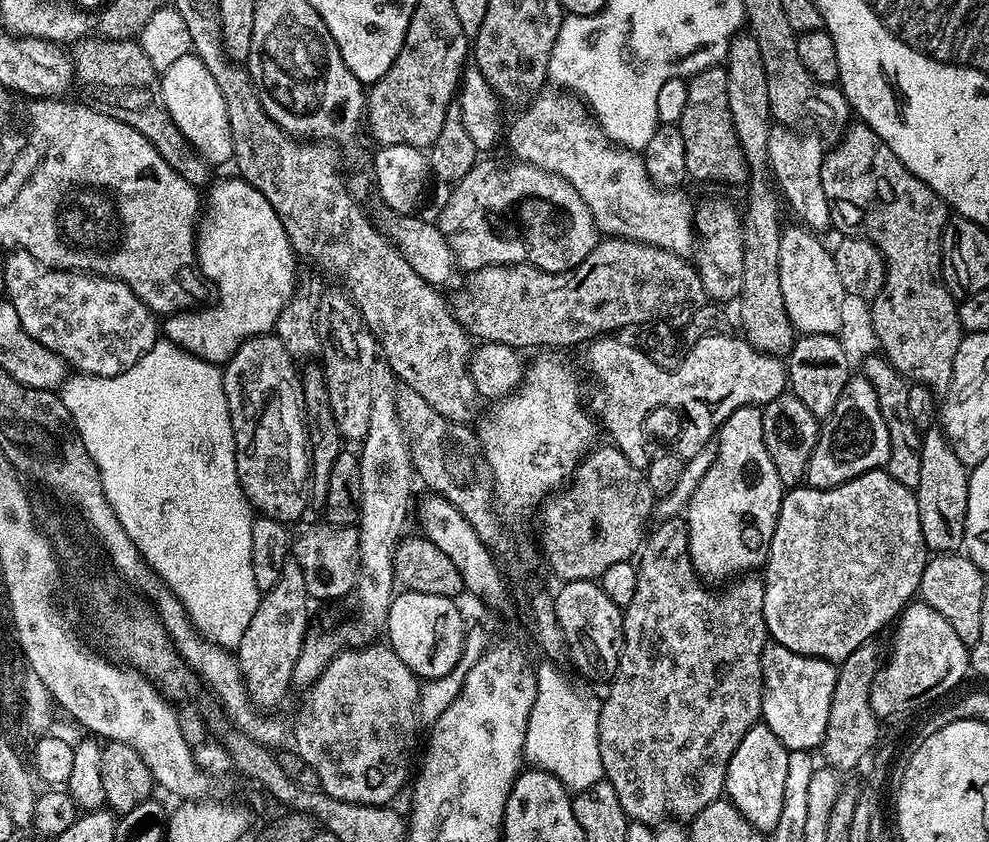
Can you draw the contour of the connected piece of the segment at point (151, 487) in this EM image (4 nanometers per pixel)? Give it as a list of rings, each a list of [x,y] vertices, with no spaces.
[[[167,338],[157,339],[154,346],[134,366],[130,366],[122,374],[113,376],[90,376],[87,374],[72,374],[65,379],[58,395],[60,401],[70,410],[70,414],[76,423],[78,434],[90,450],[90,458],[100,471],[104,496],[110,502],[118,522],[122,522],[122,530],[134,542],[136,549],[140,551],[142,559],[149,564],[164,580],[172,593],[182,602],[186,614],[192,620],[192,625],[204,639],[209,640],[220,648],[235,650],[242,642],[242,634],[246,634],[246,626],[250,624],[254,612],[258,609],[261,599],[260,587],[254,582],[254,566],[252,565],[252,542],[250,532],[254,519],[254,509],[249,504],[242,486],[238,482],[238,470],[236,469],[236,439],[232,429],[230,410],[226,402],[226,390],[224,389],[224,373],[219,367],[206,362],[197,356],[191,356],[184,348],[172,343]]]

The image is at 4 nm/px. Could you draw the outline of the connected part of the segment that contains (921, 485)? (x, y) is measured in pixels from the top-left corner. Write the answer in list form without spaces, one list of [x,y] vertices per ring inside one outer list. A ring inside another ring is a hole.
[[[928,430],[922,436],[922,471],[914,489],[924,547],[932,554],[956,554],[963,549],[968,505],[969,468],[954,454],[943,431]]]

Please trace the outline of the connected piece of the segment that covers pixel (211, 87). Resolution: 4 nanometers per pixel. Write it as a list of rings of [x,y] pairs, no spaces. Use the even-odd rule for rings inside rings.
[[[189,54],[178,58],[170,70],[160,76],[160,93],[168,116],[182,130],[182,134],[192,144],[192,148],[209,165],[224,164],[233,159],[232,135],[230,134],[230,118],[226,118],[226,102],[222,98],[222,90],[218,90],[218,82],[214,82],[214,74],[206,70],[199,56]]]

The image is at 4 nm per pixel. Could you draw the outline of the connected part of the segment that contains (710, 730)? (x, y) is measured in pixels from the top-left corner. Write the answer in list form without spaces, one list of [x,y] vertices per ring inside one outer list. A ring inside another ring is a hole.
[[[679,515],[670,516],[659,521],[661,524],[656,529],[653,527],[647,533],[646,539],[643,541],[642,547],[638,553],[638,563],[636,564],[636,573],[638,574],[638,586],[634,590],[634,599],[631,600],[630,606],[623,609],[624,614],[624,648],[620,651],[620,665],[615,676],[610,681],[612,689],[608,692],[608,697],[603,697],[600,706],[600,717],[598,718],[598,746],[602,754],[602,766],[604,767],[604,779],[608,781],[610,786],[614,786],[614,794],[618,794],[618,802],[622,802],[622,810],[628,815],[629,821],[646,824],[649,826],[660,826],[665,822],[688,822],[693,816],[697,816],[702,810],[706,810],[706,806],[710,806],[710,802],[721,799],[725,795],[724,783],[726,782],[726,774],[730,766],[730,758],[734,754],[734,750],[738,750],[738,742],[742,742],[742,738],[746,738],[746,730],[750,730],[761,719],[760,707],[762,706],[762,694],[764,693],[764,679],[762,678],[762,662],[760,655],[765,644],[769,643],[770,637],[768,627],[764,621],[764,581],[760,578],[744,578],[733,586],[729,592],[724,592],[721,596],[715,596],[712,592],[707,592],[703,588],[701,577],[696,575],[696,568],[692,564],[690,558],[690,550],[688,549],[688,521]]]

